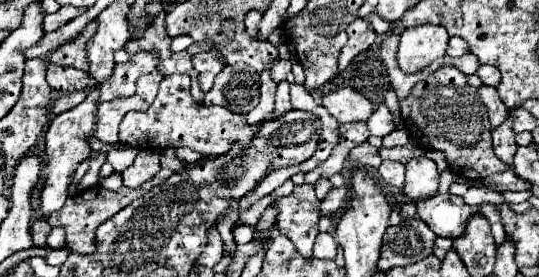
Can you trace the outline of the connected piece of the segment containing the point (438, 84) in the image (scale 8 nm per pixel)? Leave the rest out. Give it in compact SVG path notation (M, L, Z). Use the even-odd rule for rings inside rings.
M443 66L423 82L417 82L401 102L401 116L409 138L423 150L443 152L451 172L463 180L483 180L509 168L493 152L487 108L483 108L477 88L469 86L467 76L455 66Z

